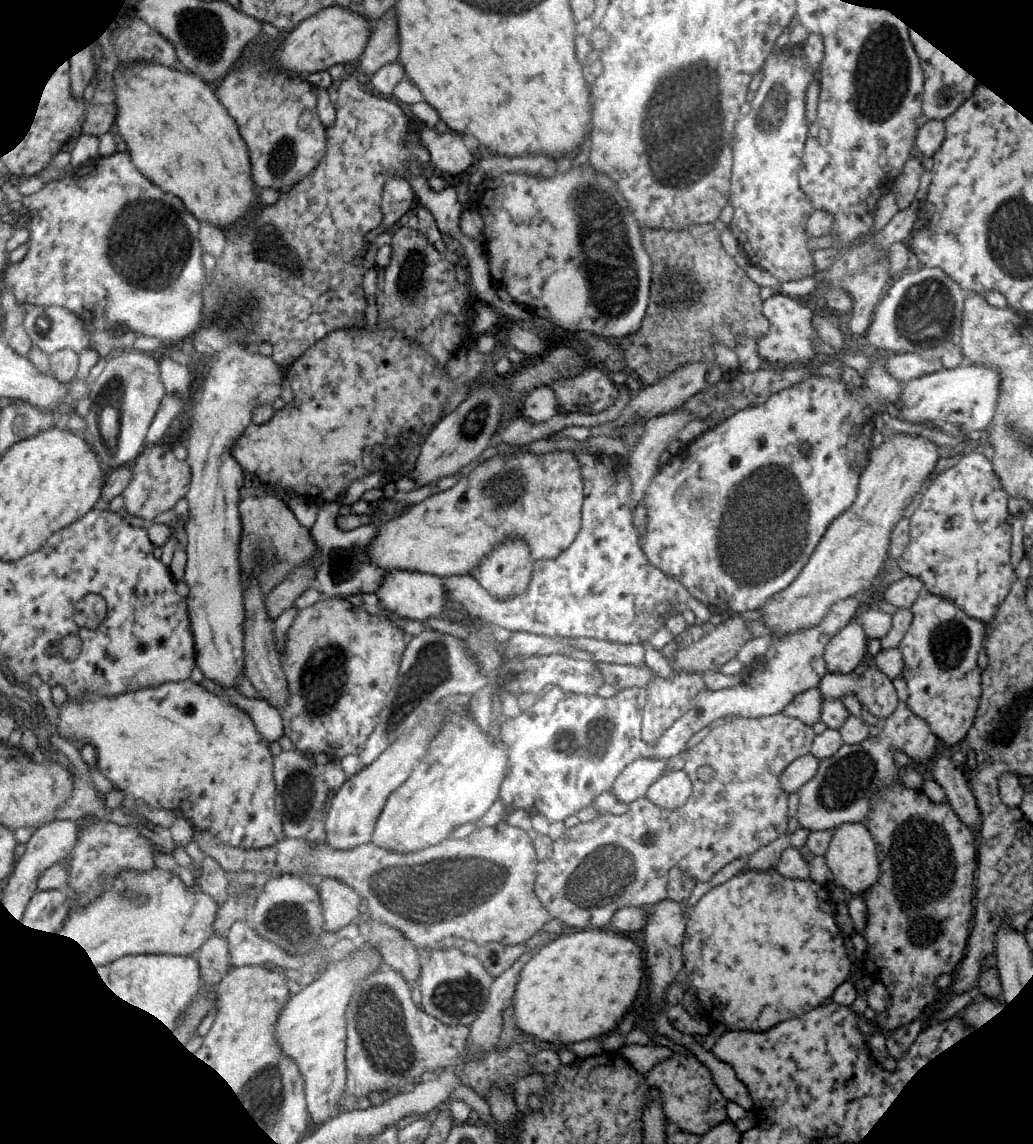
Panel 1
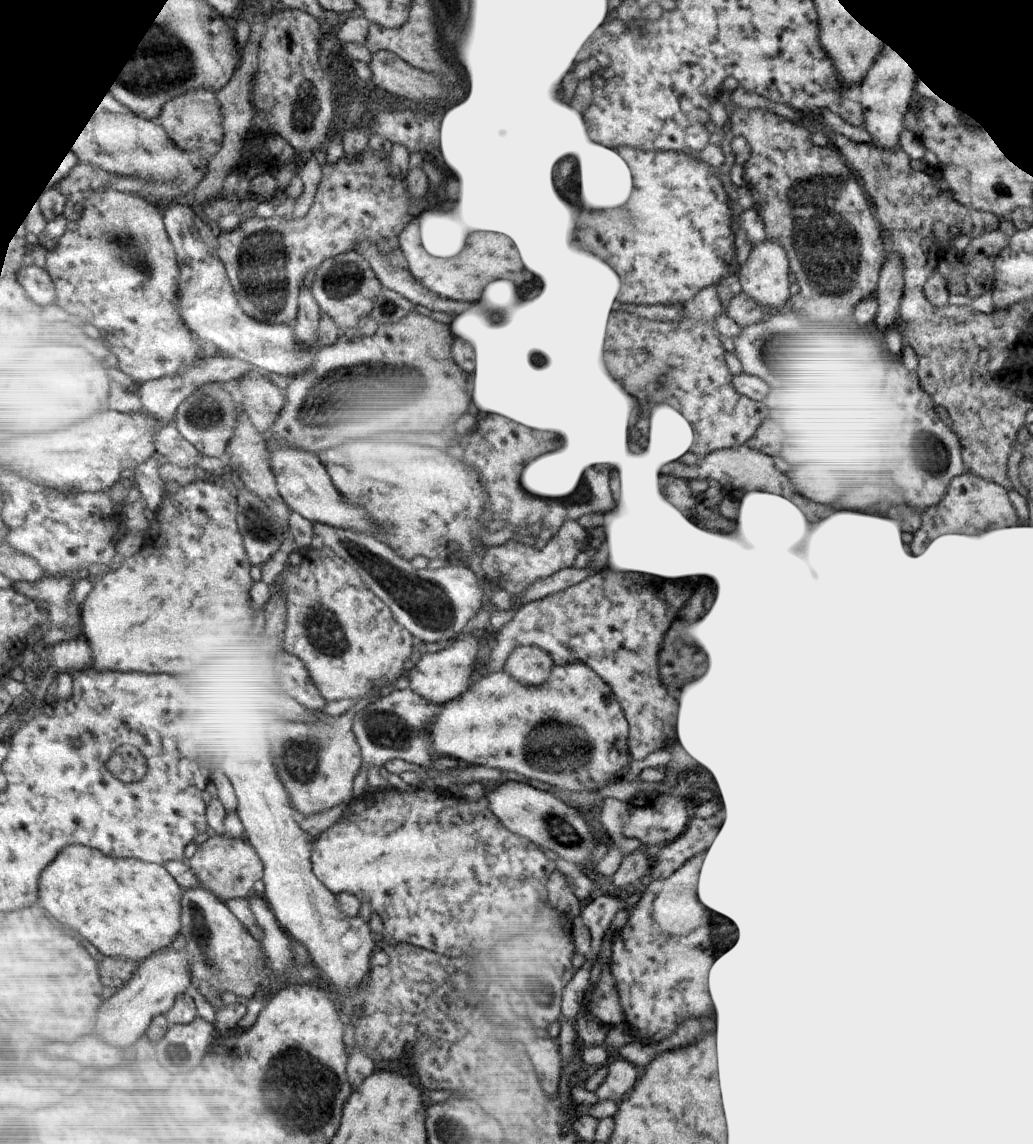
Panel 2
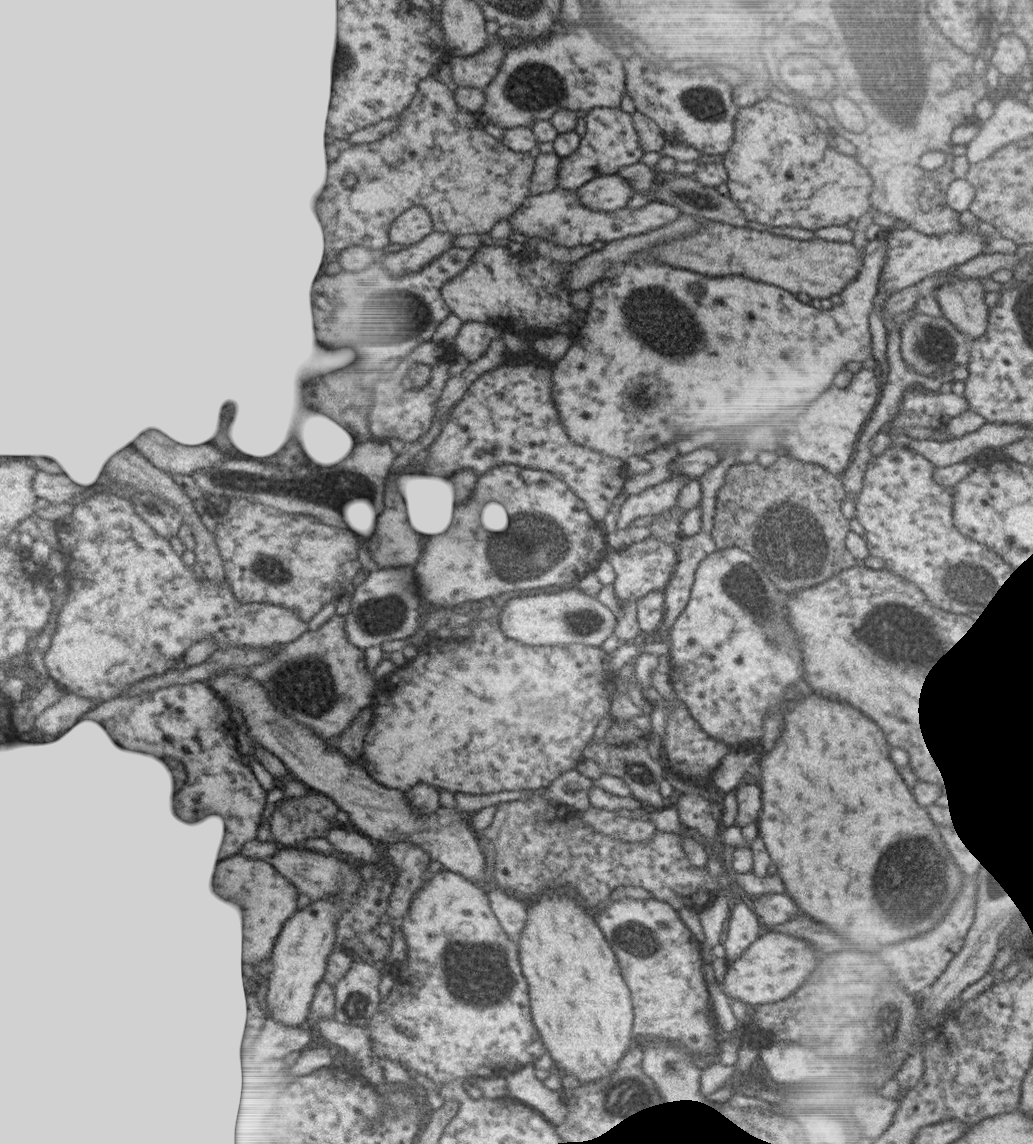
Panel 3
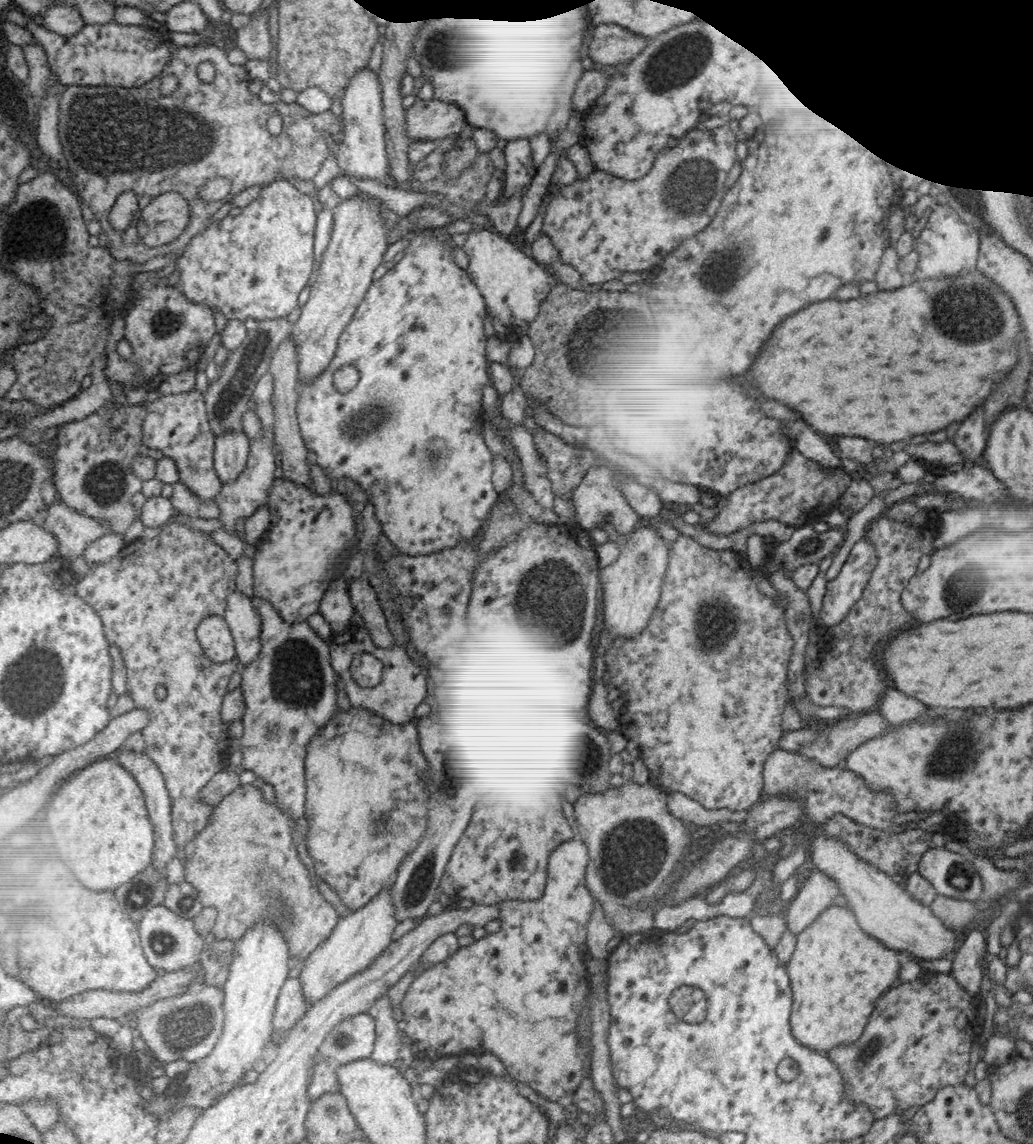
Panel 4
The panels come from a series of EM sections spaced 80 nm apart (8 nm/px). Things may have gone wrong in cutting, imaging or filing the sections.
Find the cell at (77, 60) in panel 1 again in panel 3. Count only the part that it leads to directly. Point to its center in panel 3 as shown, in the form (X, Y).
(602, 1117)

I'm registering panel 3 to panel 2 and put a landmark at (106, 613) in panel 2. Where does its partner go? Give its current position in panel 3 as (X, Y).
(67, 661)

